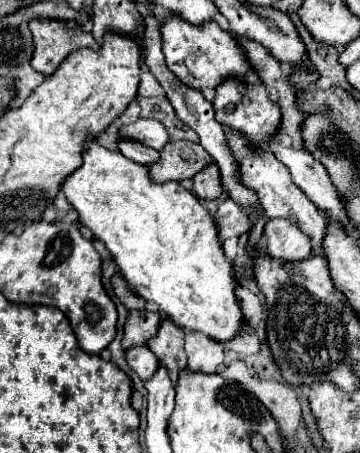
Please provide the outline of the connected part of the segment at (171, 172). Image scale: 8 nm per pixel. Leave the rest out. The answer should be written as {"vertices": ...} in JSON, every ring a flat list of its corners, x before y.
{"vertices":[[177,140,169,142,161,152,159,162,149,166,149,174,155,182,167,182,167,180,183,180,193,178,201,168,211,164,211,156,199,142,189,140]]}

